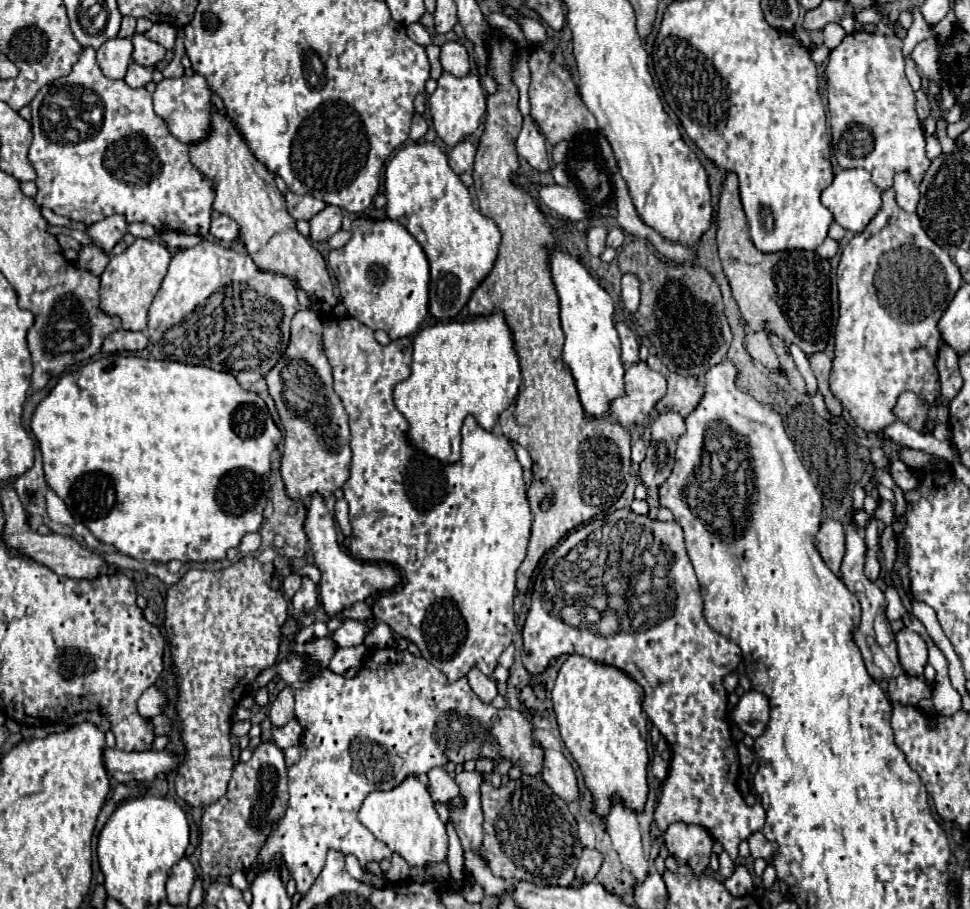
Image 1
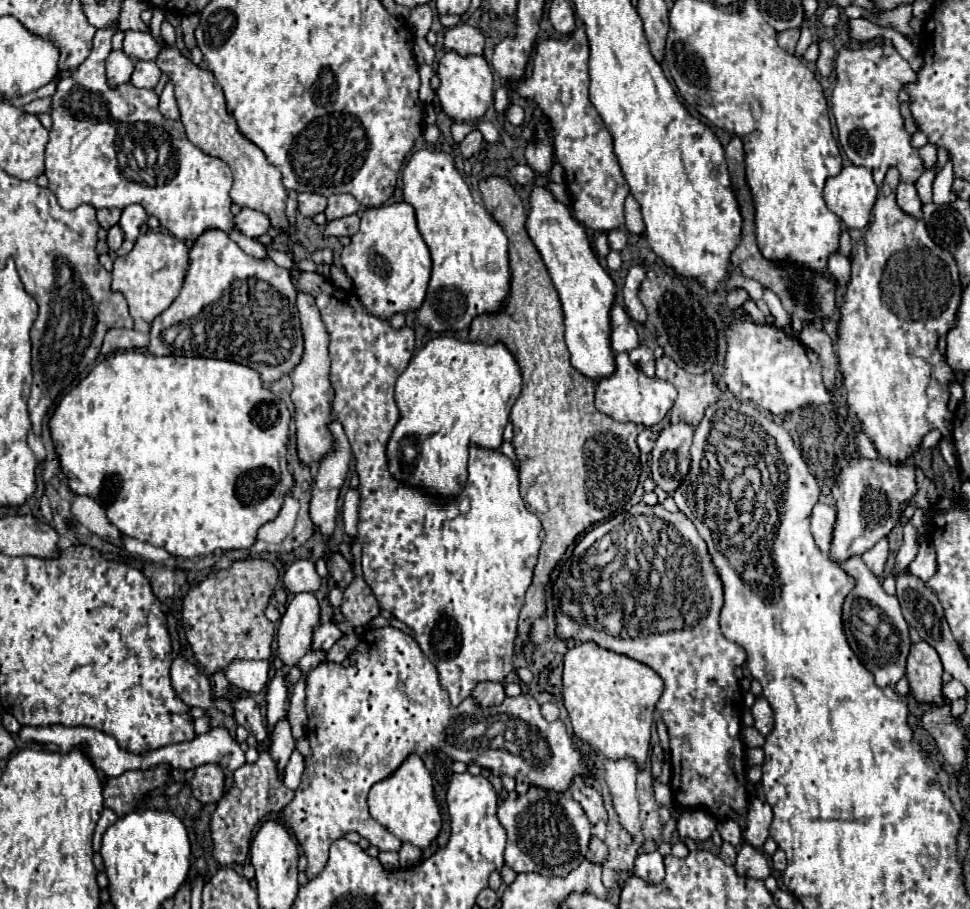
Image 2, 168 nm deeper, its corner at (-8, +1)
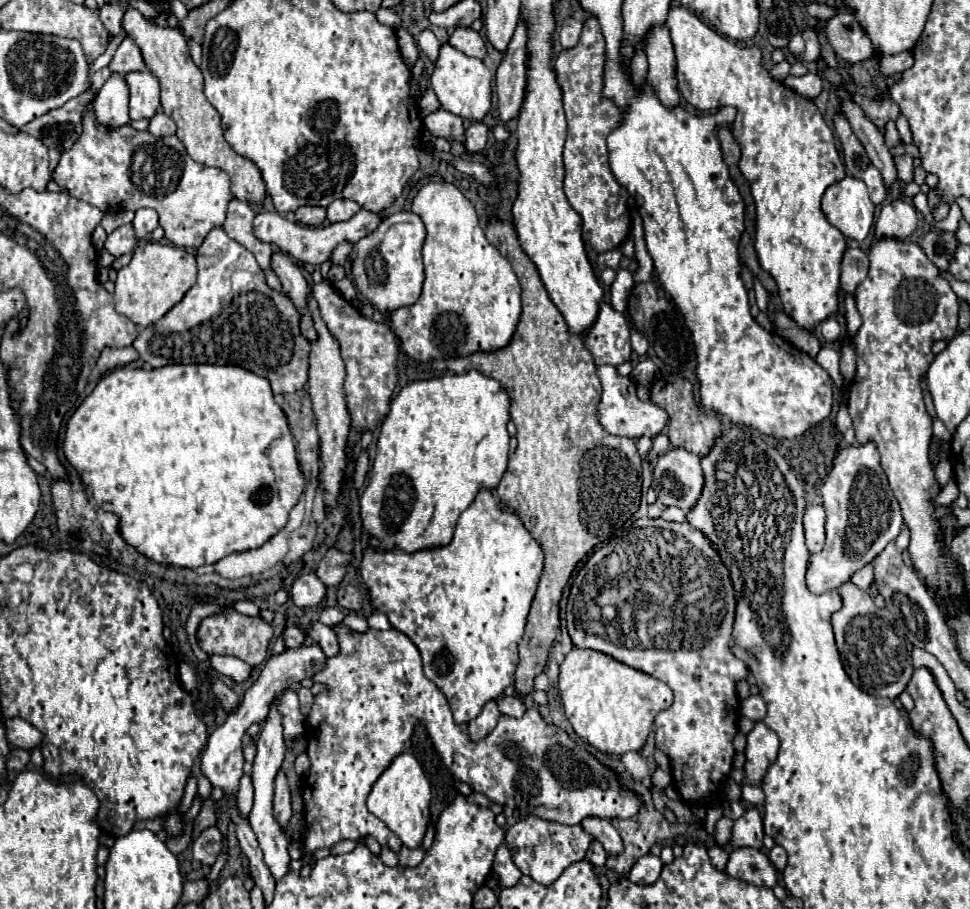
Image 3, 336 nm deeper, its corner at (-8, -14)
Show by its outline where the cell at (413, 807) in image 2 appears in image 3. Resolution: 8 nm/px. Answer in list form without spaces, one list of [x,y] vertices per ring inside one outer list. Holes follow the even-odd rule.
[[[404,753],[398,755],[388,767],[388,771],[384,771],[384,775],[380,775],[380,779],[374,783],[366,805],[370,813],[374,813],[380,821],[386,823],[386,827],[402,841],[404,847],[418,849],[422,847],[430,821],[430,799],[432,799],[430,783],[420,763],[416,761],[414,755]]]

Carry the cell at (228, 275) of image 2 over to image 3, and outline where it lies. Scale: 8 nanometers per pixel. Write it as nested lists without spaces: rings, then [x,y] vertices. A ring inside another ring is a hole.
[[[212,229],[196,251],[198,281],[160,321],[142,329],[134,341],[140,359],[152,367],[164,365],[236,365],[270,381],[274,395],[294,393],[308,381],[310,343],[300,335],[300,319],[292,301],[266,285],[254,255],[230,239],[224,229]]]

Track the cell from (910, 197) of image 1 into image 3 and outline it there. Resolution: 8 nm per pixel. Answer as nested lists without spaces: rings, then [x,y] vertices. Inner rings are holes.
[[[896,199],[882,207],[876,221],[876,237],[894,237],[908,239],[918,227],[916,209],[912,203]]]

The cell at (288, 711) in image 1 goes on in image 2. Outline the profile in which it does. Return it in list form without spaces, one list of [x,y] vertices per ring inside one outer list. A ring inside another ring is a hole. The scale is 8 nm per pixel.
[[[280,720],[274,728],[274,734],[272,734],[272,748],[270,748],[270,754],[276,762],[276,770],[278,770],[278,776],[282,778],[284,776],[284,768],[286,768],[286,762],[294,750],[296,742],[292,738],[292,732],[290,732],[290,724],[288,720]]]

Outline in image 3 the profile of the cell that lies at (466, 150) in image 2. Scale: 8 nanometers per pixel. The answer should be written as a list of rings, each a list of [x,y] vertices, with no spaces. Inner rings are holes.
[[[472,123],[466,131],[466,141],[464,141],[466,151],[478,153],[484,149],[486,141],[488,141],[488,127],[484,123]]]

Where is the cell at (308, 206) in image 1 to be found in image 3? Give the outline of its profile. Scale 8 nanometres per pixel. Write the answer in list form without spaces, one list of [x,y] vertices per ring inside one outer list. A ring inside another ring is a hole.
[[[300,207],[296,211],[296,221],[302,225],[312,225],[318,227],[326,219],[326,209],[324,207]]]

